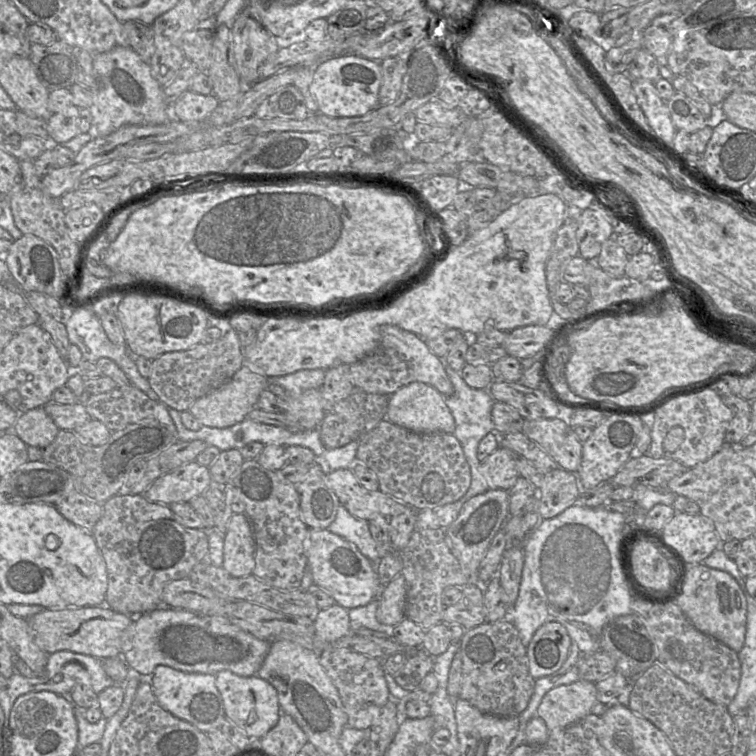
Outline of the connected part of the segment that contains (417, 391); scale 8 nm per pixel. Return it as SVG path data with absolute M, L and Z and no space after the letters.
M412 382L389 396L386 419L415 433L453 434L455 431L455 420L446 405L445 397L436 388L428 384Z

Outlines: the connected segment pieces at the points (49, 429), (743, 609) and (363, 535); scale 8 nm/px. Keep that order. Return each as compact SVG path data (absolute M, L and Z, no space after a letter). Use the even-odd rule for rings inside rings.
M44 407L20 413L12 430L27 446L40 449L48 446L59 431L53 420L45 412Z
M689 564L682 592L673 603L696 629L737 653L742 649L746 635L747 601L740 585L730 574L704 564Z
M339 506L335 520L327 529L353 543L373 564L381 558L371 535L368 521L353 516L344 506Z

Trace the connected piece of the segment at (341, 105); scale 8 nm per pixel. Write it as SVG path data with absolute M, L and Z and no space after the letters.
M341 54L322 60L313 67L309 90L316 101L318 113L335 118L357 117L378 106L381 80L380 61L355 54Z

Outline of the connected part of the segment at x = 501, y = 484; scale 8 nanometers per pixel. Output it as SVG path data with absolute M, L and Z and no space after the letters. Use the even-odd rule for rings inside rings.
M504 447L497 448L480 463L480 472L485 477L489 489L509 491L520 476L514 460Z

